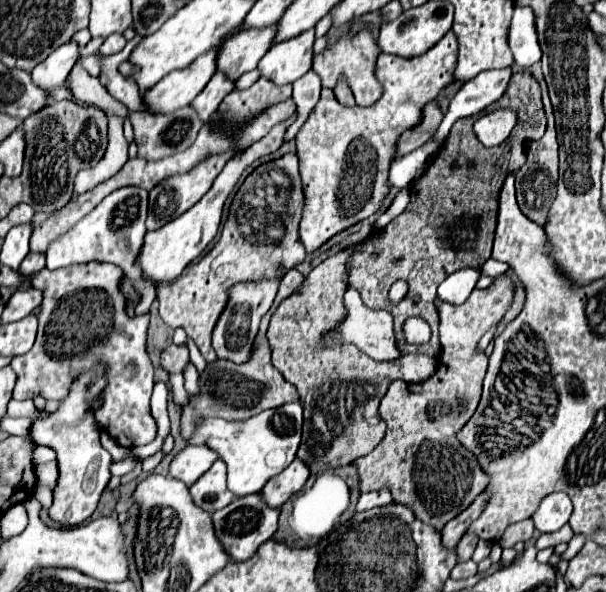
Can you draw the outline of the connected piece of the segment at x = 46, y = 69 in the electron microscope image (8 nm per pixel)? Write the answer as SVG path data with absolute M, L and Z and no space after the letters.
M75 41L61 45L43 63L39 63L33 69L35 85L39 85L41 89L49 89L49 91L61 87L63 81L67 79L69 71L73 69L77 57L79 57L79 47Z

